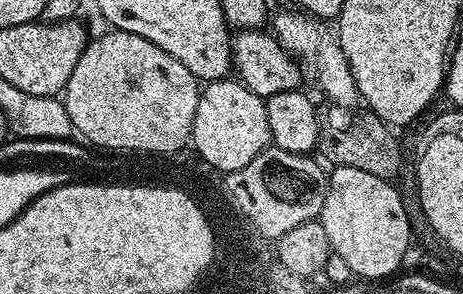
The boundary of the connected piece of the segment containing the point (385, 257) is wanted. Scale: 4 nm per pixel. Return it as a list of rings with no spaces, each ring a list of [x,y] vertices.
[[[334,166],[328,171],[327,196],[319,220],[327,232],[329,249],[343,256],[354,275],[360,278],[385,278],[398,273],[397,261],[404,246],[411,242],[409,214],[392,181],[371,176],[359,168]]]

